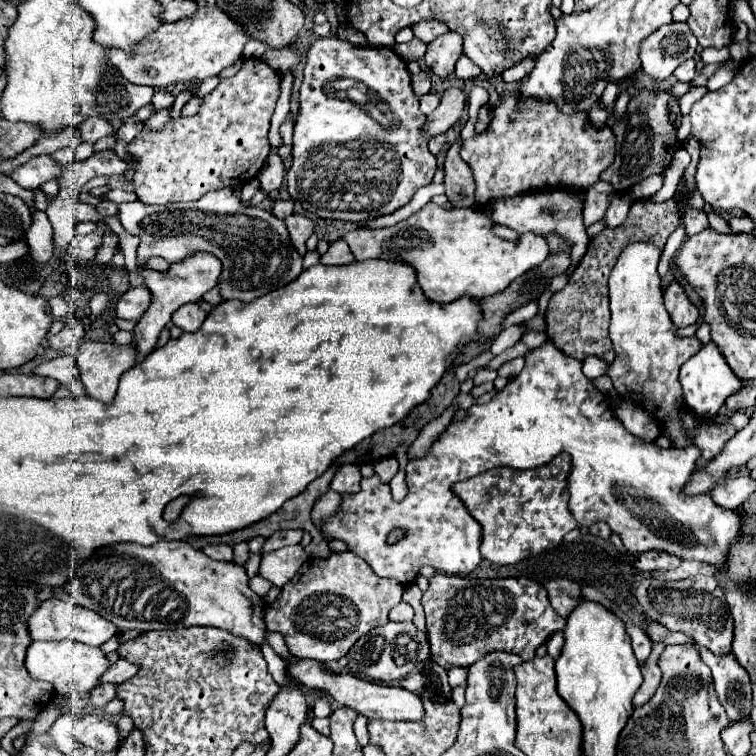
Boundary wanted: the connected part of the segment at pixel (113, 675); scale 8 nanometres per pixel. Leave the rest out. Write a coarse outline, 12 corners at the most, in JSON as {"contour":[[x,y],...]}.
{"contour":[[117,660],[99,682],[121,684],[137,674],[137,664]]}

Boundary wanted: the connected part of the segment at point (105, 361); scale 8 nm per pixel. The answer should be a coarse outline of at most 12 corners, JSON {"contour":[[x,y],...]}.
{"contour":[[83,342],[77,366],[87,396],[107,404],[135,348]]}

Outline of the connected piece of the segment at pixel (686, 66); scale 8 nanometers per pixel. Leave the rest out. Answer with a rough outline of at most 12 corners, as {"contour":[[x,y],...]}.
{"contour":[[695,60],[683,62],[673,74],[681,82],[695,76]]}

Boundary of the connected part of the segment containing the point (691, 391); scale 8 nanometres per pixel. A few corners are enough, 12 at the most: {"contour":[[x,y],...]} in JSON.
{"contour":[[709,342],[681,366],[685,404],[719,414],[743,388]]}

